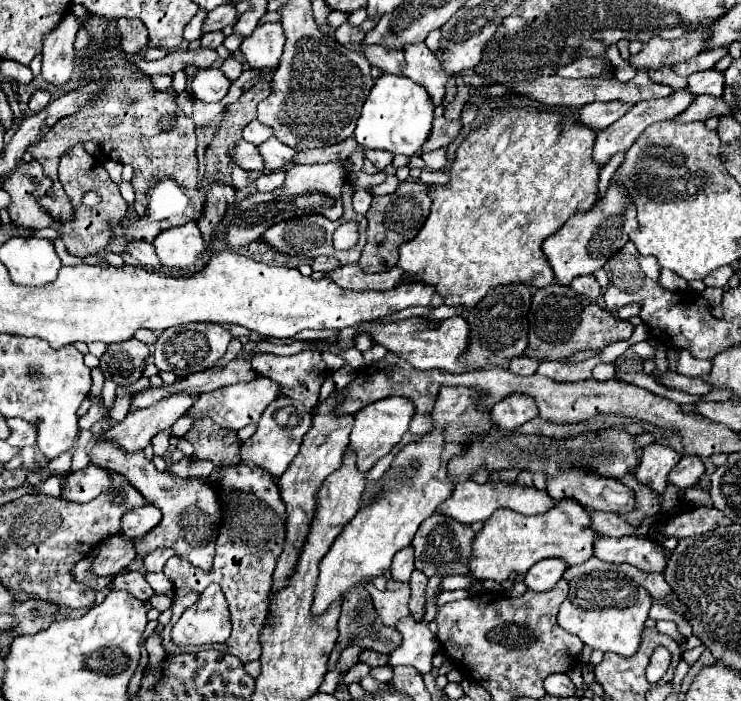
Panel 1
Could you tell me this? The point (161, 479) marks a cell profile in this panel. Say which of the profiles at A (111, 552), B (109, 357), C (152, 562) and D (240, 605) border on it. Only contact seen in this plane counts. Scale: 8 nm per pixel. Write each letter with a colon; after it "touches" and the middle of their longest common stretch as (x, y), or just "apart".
A: touches (133, 546)
B: apart
C: touches (162, 548)
D: touches (216, 537)

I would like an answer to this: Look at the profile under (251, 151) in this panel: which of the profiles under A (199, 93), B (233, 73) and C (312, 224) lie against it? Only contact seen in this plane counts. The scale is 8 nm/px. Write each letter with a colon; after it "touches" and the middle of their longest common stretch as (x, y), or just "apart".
A: apart
B: apart
C: apart

